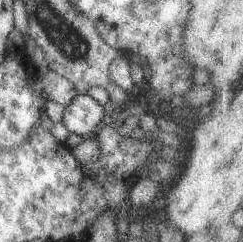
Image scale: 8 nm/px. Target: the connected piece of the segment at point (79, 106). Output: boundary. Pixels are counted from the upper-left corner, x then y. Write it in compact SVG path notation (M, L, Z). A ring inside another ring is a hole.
M75 94L67 106L63 108L61 123L68 132L83 134L98 130L104 118L103 106L87 95Z

